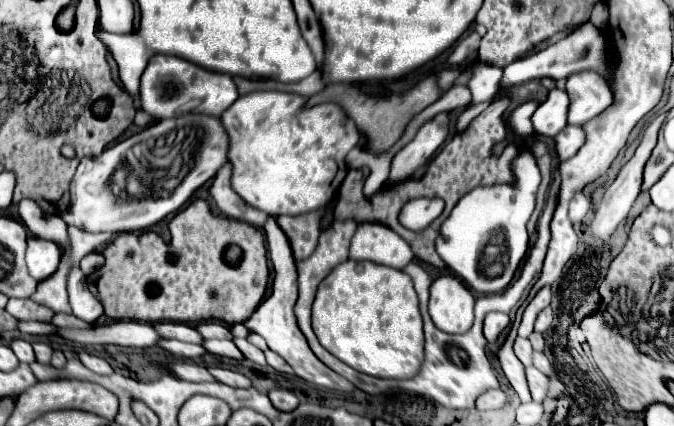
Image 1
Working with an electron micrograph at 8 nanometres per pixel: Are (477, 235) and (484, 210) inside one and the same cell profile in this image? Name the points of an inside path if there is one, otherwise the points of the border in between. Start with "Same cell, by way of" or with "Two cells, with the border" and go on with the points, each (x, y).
Same cell, by way of (481, 223)

